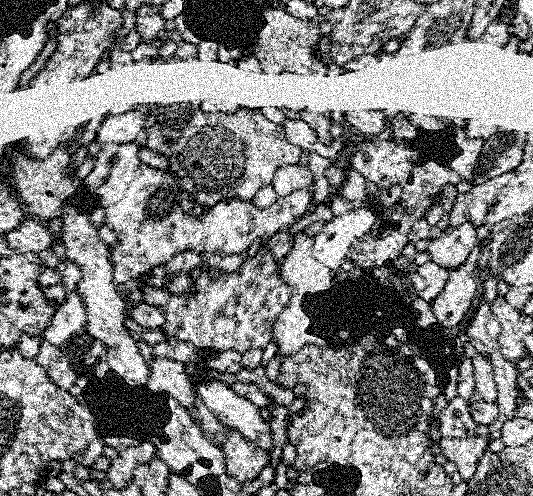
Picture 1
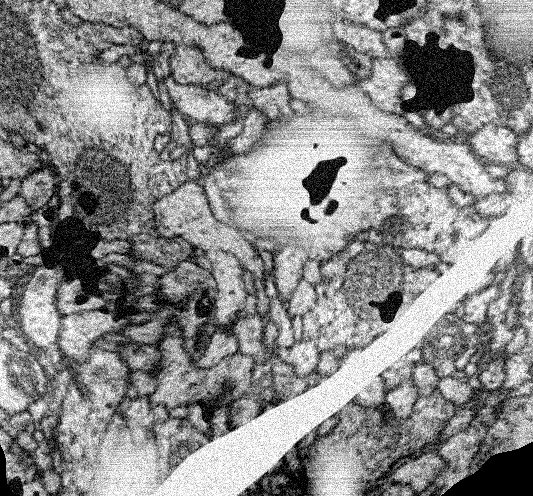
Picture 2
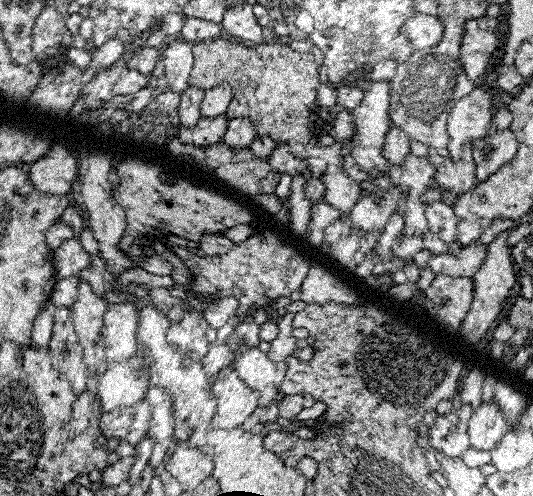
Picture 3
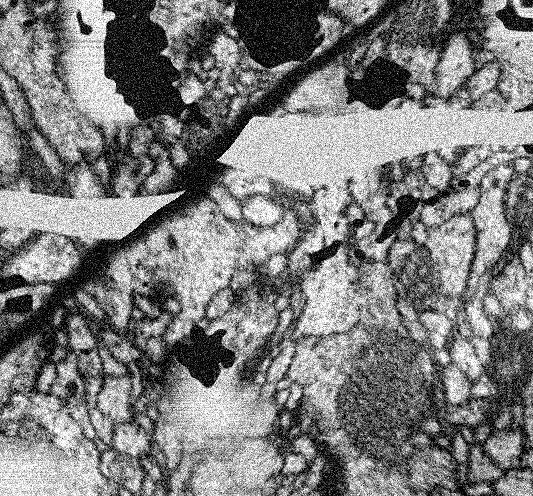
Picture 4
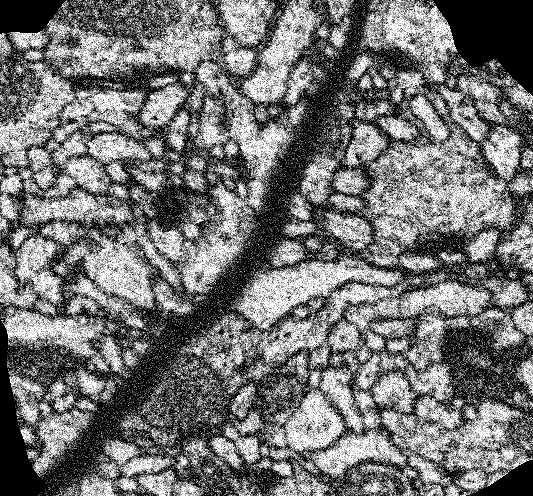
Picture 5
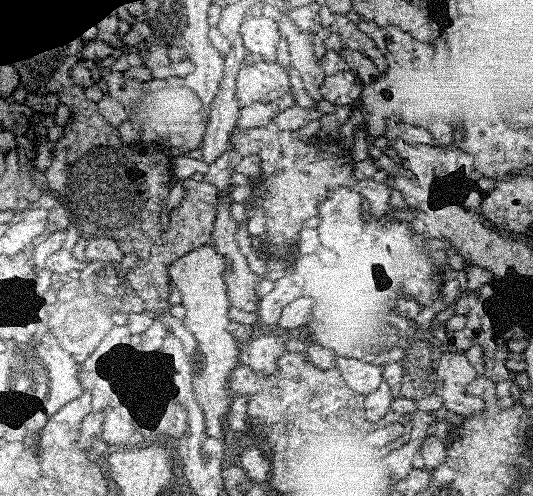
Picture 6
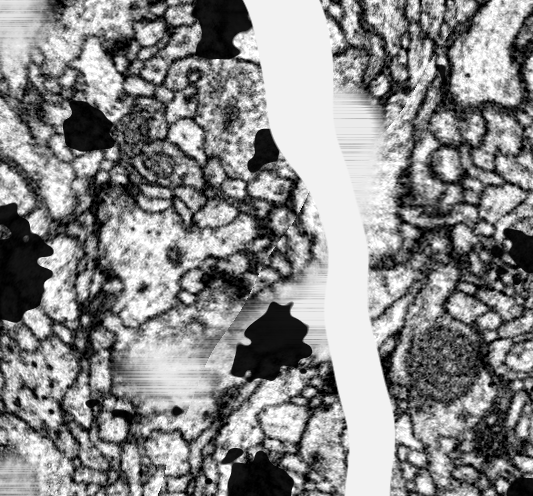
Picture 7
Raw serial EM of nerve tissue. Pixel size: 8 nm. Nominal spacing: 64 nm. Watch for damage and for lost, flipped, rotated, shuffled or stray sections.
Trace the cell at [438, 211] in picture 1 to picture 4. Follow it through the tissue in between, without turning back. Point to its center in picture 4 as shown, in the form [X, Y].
[437, 173]

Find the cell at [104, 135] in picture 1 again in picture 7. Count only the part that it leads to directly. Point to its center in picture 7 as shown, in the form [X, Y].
[108, 101]

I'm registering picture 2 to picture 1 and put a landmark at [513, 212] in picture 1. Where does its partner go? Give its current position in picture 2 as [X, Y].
[64, 404]

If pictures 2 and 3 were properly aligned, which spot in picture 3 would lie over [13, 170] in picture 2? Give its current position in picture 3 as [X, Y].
[462, 467]

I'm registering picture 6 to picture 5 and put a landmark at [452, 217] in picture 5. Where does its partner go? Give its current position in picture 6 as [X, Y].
[287, 441]

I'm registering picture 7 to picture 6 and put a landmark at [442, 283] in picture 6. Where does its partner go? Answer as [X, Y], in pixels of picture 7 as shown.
[95, 186]

